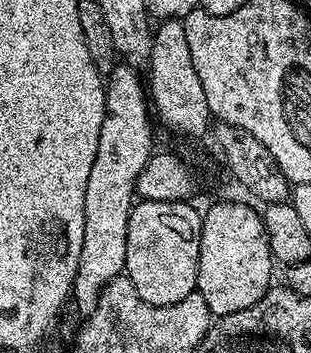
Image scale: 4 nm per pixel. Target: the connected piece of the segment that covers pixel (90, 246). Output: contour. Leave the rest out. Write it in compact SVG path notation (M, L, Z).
M115 64L104 81L106 118L100 127L100 143L96 147L92 175L88 175L88 191L84 191L84 247L80 247L80 263L72 290L72 301L78 304L82 315L93 311L103 287L113 277L123 276L128 247L128 219L136 201L136 179L156 149L154 133L150 130L152 109L148 104L148 89L143 78L141 81L130 65L133 64Z

